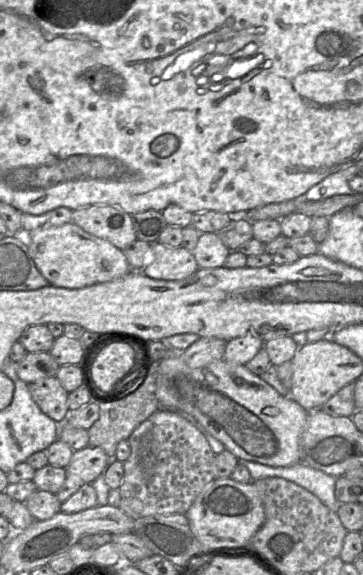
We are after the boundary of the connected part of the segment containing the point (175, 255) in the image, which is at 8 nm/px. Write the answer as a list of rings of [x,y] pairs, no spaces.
[[[159,241],[151,244],[151,259],[142,272],[155,280],[183,280],[199,267],[193,253],[182,246],[169,247]]]

